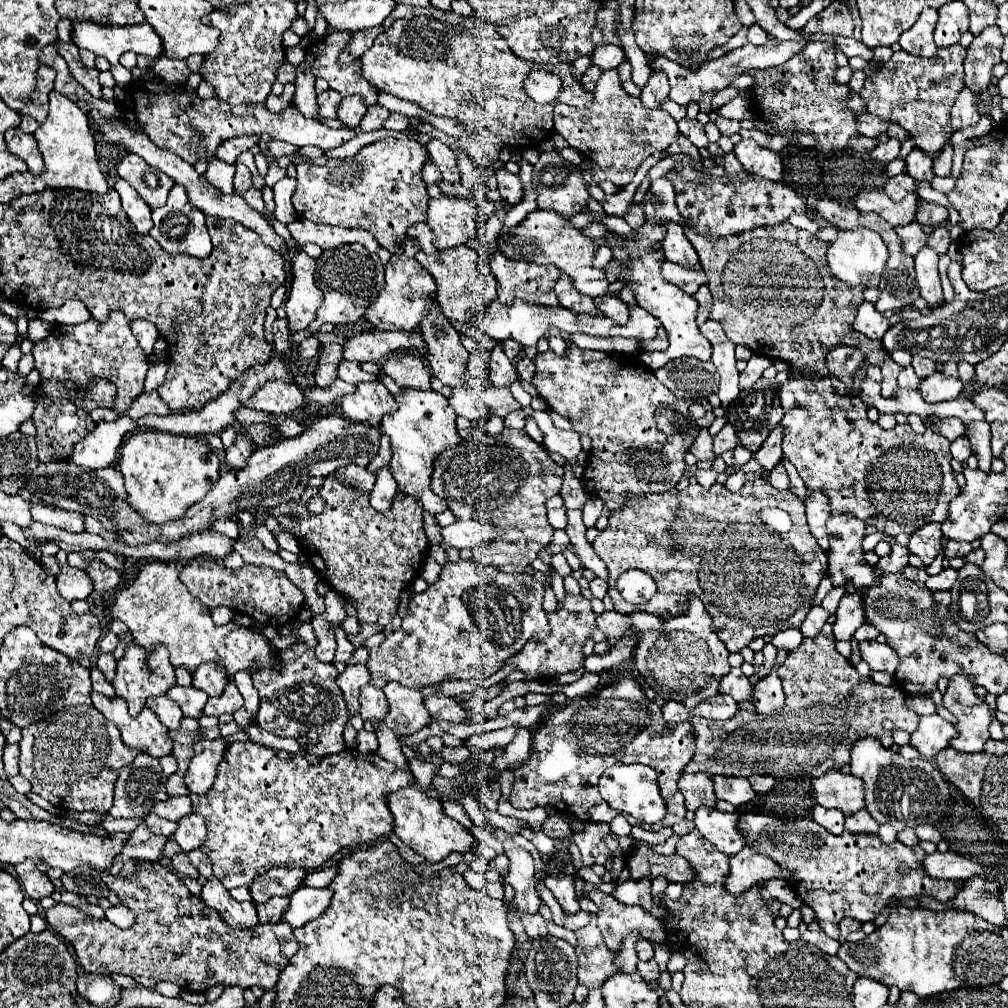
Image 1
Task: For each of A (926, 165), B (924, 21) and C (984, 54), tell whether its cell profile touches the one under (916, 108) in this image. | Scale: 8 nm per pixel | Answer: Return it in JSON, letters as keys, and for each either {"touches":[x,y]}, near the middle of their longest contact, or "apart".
{"A":{"touches":[924,151]},"B":{"touches":[918,55]},"C":{"touches":[963,68]}}

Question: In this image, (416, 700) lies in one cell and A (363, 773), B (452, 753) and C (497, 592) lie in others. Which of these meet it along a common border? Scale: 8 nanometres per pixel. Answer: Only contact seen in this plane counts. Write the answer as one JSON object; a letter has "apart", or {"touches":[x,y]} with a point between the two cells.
{"A":"apart","B":"apart","C":{"touches":[401,685]}}

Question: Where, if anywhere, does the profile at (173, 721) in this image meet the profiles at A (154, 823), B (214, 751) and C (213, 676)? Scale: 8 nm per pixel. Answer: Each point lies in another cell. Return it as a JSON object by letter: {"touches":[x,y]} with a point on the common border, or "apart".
{"A":"apart","B":"apart","C":"apart"}

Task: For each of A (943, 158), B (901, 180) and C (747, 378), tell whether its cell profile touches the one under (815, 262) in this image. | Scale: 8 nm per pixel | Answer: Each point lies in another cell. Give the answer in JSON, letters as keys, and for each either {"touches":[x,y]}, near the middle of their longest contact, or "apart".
{"A":"apart","B":"apart","C":{"touches":[764,355]}}

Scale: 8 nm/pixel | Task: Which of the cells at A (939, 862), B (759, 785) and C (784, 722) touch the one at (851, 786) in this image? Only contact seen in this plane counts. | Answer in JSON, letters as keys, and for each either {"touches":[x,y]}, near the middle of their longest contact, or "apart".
{"A":"apart","B":"apart","C":{"touches":[819,776]}}

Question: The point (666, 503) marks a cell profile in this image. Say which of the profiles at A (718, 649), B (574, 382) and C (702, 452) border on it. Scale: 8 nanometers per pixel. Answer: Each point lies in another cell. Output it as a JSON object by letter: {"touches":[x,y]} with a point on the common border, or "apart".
{"A":{"touches":[711,622]},"B":{"touches":[653,493]},"C":"apart"}

